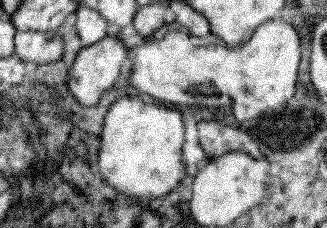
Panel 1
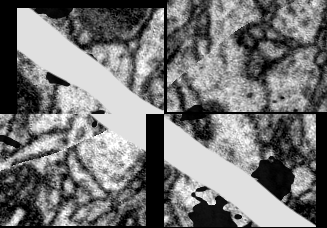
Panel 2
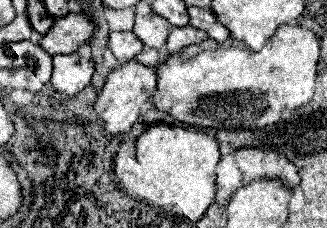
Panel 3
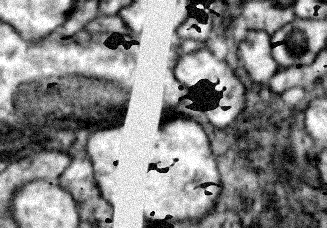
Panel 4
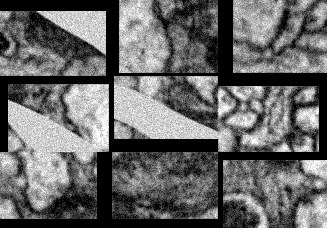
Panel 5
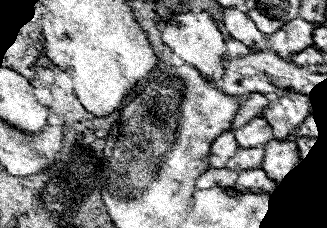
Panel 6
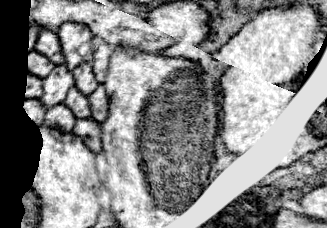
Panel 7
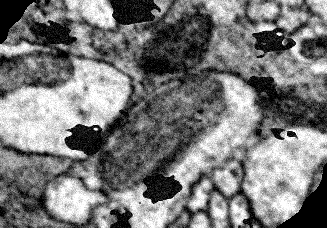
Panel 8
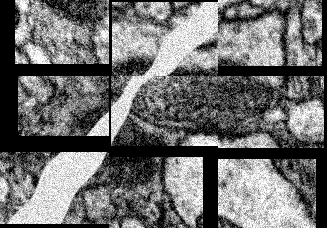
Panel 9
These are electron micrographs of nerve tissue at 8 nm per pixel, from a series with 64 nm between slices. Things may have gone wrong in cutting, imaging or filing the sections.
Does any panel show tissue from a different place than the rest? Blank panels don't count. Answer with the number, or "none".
2

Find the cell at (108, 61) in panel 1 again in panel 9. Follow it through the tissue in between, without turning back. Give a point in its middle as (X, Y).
(309, 121)

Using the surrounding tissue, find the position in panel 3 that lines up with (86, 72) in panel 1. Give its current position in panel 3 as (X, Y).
(124, 93)

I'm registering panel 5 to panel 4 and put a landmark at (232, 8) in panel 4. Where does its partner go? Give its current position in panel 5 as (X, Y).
(276, 109)

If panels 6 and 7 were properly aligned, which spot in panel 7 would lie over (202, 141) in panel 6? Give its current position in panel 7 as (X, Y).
(118, 109)

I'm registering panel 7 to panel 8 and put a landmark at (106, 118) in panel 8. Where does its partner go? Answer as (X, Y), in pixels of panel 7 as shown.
(234, 106)

